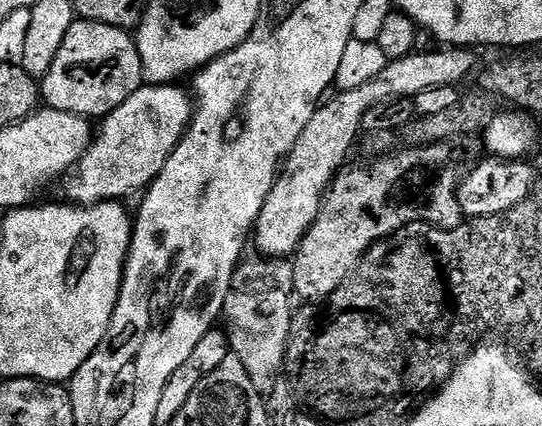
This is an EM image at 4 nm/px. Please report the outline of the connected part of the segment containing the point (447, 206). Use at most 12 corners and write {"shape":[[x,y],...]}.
{"shape":[[404,146],[336,173],[294,253],[327,301],[409,224],[456,228],[464,156]]}

